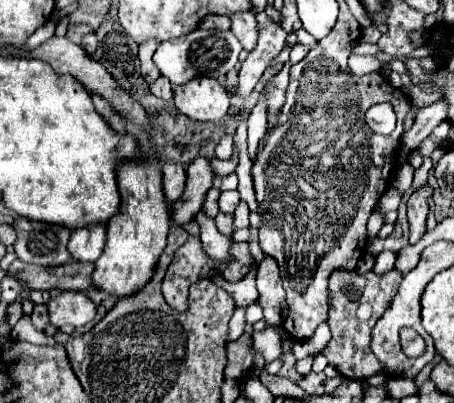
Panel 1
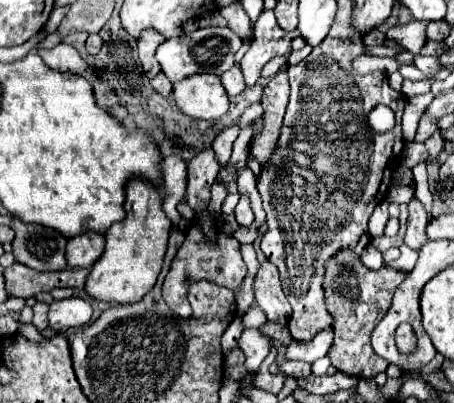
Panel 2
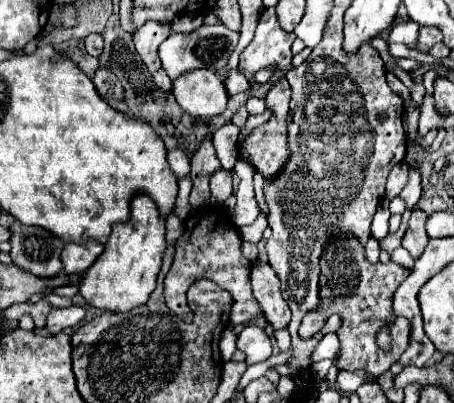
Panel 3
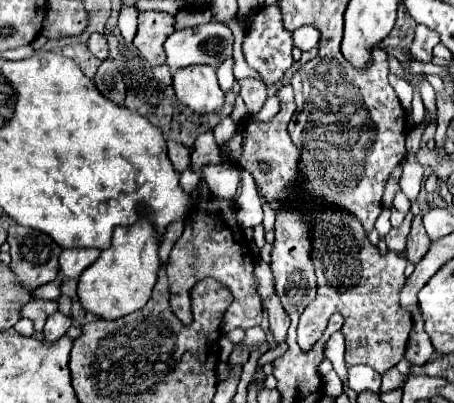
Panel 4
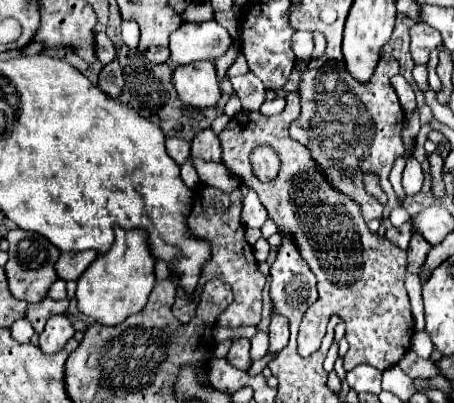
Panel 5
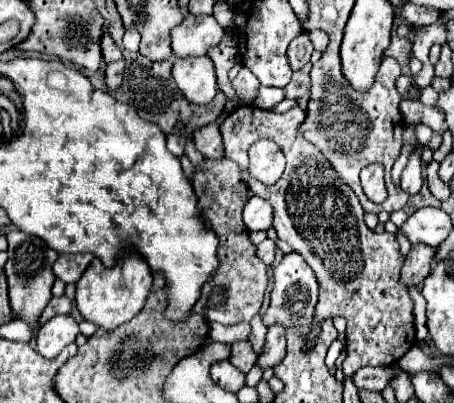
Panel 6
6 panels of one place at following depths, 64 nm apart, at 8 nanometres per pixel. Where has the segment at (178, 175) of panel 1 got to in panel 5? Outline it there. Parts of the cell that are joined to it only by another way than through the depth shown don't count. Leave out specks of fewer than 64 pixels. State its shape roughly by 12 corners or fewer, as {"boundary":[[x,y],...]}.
{"boundary":[[168,138],[168,156],[176,164],[190,160],[190,144],[182,138]]}

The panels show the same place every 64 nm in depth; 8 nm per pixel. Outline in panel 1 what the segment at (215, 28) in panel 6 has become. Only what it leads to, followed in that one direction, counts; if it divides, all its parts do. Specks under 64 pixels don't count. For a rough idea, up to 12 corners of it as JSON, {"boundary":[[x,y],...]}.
{"boundary":[[198,28],[160,42],[154,64],[172,82],[224,82],[242,46]]}

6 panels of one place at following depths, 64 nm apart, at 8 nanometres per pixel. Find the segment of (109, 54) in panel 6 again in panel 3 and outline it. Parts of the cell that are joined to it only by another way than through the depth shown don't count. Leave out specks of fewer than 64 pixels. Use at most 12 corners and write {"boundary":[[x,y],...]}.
{"boundary":[[90,34],[86,38],[86,52],[100,56],[102,36]]}

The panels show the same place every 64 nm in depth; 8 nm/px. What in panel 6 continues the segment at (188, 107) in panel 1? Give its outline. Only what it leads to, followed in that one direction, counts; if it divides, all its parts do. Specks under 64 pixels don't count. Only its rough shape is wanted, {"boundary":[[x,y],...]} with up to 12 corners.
{"boundary":[[208,56],[174,60],[184,98],[206,106],[218,94]]}

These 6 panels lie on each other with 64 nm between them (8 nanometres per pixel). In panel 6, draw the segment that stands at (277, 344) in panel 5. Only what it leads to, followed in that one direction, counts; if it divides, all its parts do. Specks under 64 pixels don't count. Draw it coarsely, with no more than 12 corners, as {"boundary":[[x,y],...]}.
{"boundary":[[268,328],[266,346],[258,358],[262,368],[272,368],[284,358],[286,330]]}

